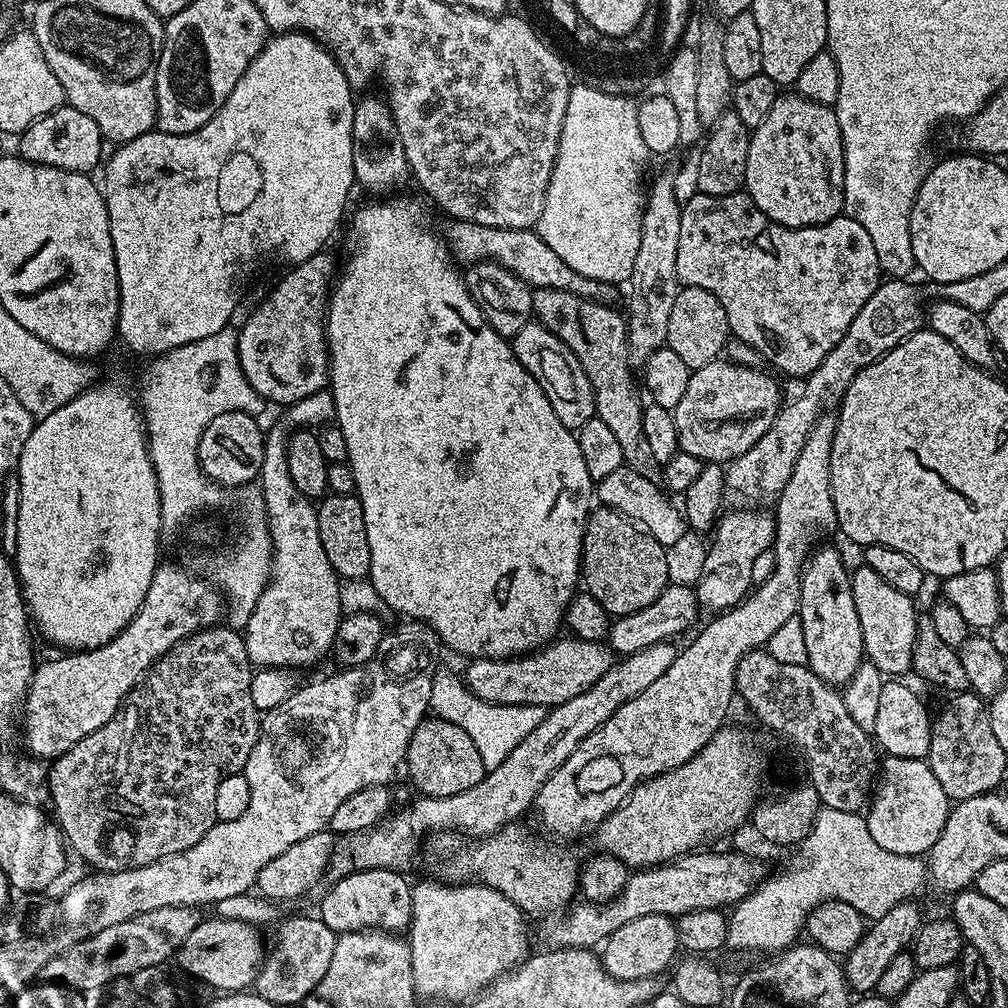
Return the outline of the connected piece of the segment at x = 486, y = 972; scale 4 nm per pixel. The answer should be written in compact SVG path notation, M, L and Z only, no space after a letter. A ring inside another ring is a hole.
M435 878L427 879L415 881L412 884L412 922L406 932L406 939L412 951L414 986L416 987L417 997L423 998L425 1001L442 1000L451 1002L451 1000L457 1000L457 1002L463 1002L470 1000L473 996L479 996L485 984L490 984L492 981L497 980L503 972L513 971L528 959L530 949L528 949L527 922L529 923L529 921L526 919L525 913L521 912L518 906L514 906L514 902L510 902L510 898L506 898L506 894L502 894L496 888L475 882L441 882Z

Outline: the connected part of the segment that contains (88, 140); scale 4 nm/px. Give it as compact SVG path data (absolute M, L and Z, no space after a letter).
M61 106L38 118L25 132L19 133L18 140L18 152L24 159L35 164L64 168L68 172L95 173L95 168L97 171L101 167L105 155L106 141L98 130L98 122L94 122L94 118L86 118L82 110L74 110L70 106Z

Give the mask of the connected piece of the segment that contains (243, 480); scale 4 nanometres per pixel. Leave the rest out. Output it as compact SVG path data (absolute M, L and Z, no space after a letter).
M223 412L206 426L198 442L198 462L213 484L248 484L259 477L266 432L254 417L252 412Z

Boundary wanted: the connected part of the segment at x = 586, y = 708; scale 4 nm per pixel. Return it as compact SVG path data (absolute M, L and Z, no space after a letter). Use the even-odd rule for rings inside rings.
M675 643L646 646L646 650L638 650L617 659L610 670L606 670L606 674L602 674L594 686L578 694L578 698L570 698L570 702L562 702L547 709L542 722L534 726L534 731L522 738L514 750L510 750L510 758L506 758L502 766L487 769L478 786L470 786L470 790L462 790L462 794L446 798L420 796L405 812L392 818L390 816L379 826L339 837L328 863L327 877L335 882L351 872L365 872L375 868L404 870L416 854L416 836L427 837L429 834L455 830L465 837L479 838L494 834L498 829L517 821L527 808L529 811L533 807L538 790L542 790L550 774L554 774L554 770L558 770L558 766L562 766L570 754L574 754L582 741L602 727L623 704L642 694L650 682L666 674L678 651L677 645L672 644Z

